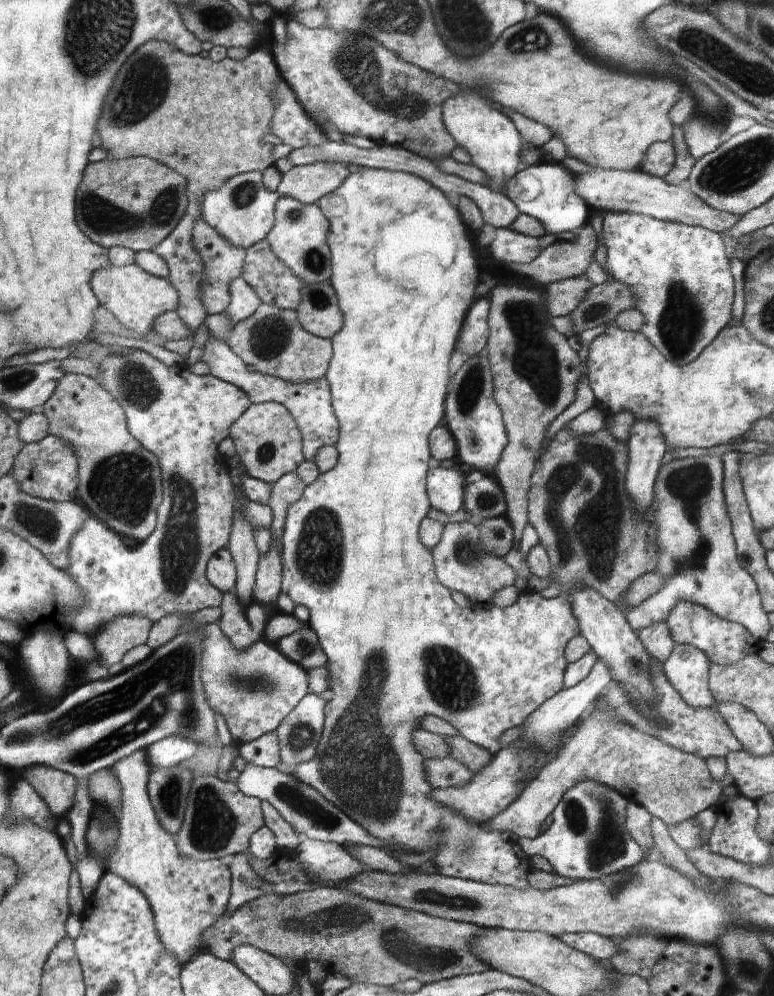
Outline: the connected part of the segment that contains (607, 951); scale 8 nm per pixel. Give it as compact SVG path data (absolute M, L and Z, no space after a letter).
M562 933L557 936L564 944L595 957L600 961L609 960L617 953L617 944L614 940L594 933Z

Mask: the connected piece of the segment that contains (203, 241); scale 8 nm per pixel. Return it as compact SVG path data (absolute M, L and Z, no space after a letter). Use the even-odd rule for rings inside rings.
M199 219L193 228L194 236L191 236L191 240L194 240L195 247L199 250L205 266L205 272L200 282L206 312L208 315L222 313L230 304L229 286L231 282L242 274L246 249L233 245L204 220Z

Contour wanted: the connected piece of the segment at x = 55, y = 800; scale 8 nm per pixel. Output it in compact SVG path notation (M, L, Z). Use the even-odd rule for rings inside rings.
M48 765L28 767L22 772L22 778L34 787L55 817L62 818L73 807L77 780L70 773Z

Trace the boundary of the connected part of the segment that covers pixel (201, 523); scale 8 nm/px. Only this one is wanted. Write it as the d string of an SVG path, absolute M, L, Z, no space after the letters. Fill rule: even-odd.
M143 350L132 354L110 356L99 363L103 379L98 379L107 391L123 406L130 432L157 456L162 474L166 474L166 504L157 514L157 528L140 548L128 548L105 523L88 514L69 544L69 566L64 570L72 577L85 603L65 610L63 624L69 630L92 638L106 623L119 616L146 616L153 624L166 615L191 615L206 607L220 607L224 594L206 576L210 558L227 546L232 534L233 514L244 509L244 516L254 527L270 528L273 522L271 506L238 499L229 477L229 460L218 451L218 445L230 436L230 430L249 410L249 396L237 385L214 375L196 375L185 365L168 366Z

